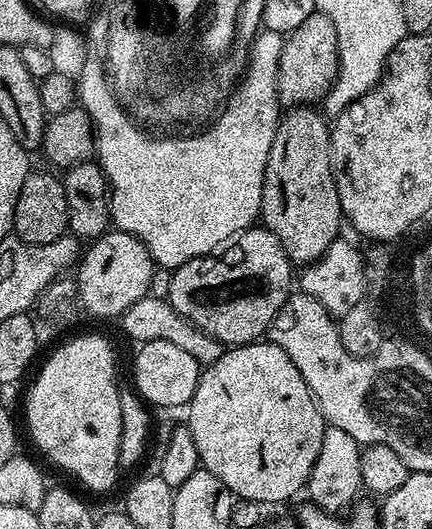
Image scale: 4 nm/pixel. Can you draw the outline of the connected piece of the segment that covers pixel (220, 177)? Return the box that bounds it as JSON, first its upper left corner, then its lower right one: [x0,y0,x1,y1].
[76,28,283,272]

